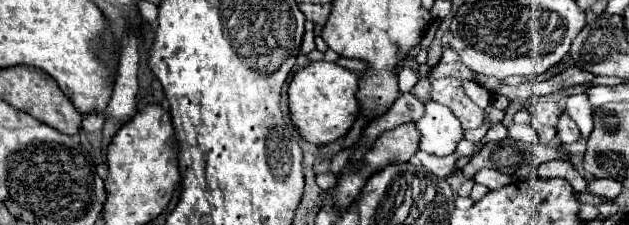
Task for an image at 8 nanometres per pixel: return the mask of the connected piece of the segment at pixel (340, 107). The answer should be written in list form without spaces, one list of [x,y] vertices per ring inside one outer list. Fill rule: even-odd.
[[[311,62],[307,68],[299,70],[287,90],[289,96],[289,118],[295,126],[295,130],[301,134],[303,140],[323,146],[329,142],[335,142],[337,138],[345,136],[353,122],[359,116],[359,102],[357,102],[357,90],[359,90],[359,76],[329,62]]]

